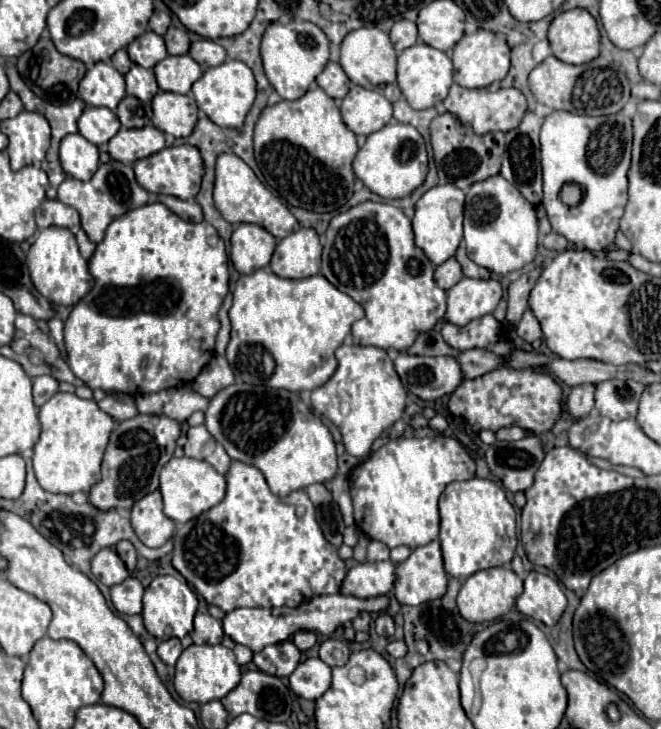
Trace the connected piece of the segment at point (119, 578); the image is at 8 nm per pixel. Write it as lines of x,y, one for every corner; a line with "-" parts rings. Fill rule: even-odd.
102,548
92,558
92,574
106,586
120,584
130,576
124,562
120,560
120,556
116,556
114,548

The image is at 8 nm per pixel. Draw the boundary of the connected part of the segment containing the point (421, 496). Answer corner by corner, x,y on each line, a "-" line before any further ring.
398,438
382,444
368,460
358,464
350,474
350,496
354,502
356,526
372,540
384,542
388,548
408,544
410,548
424,546
438,538
438,498
452,480
468,480
476,472
474,460
454,438

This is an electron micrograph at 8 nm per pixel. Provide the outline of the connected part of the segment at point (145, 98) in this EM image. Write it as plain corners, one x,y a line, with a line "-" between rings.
134,64
126,76
126,92
130,96
136,96
142,102
150,102
154,98
154,94
160,90
154,78
154,72
150,68
140,68
138,64

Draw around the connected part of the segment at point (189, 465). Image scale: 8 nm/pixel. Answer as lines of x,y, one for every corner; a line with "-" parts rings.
188,456
172,458
160,472
160,492
164,498
164,514
176,522
188,522
224,498
226,478
204,460
194,460

